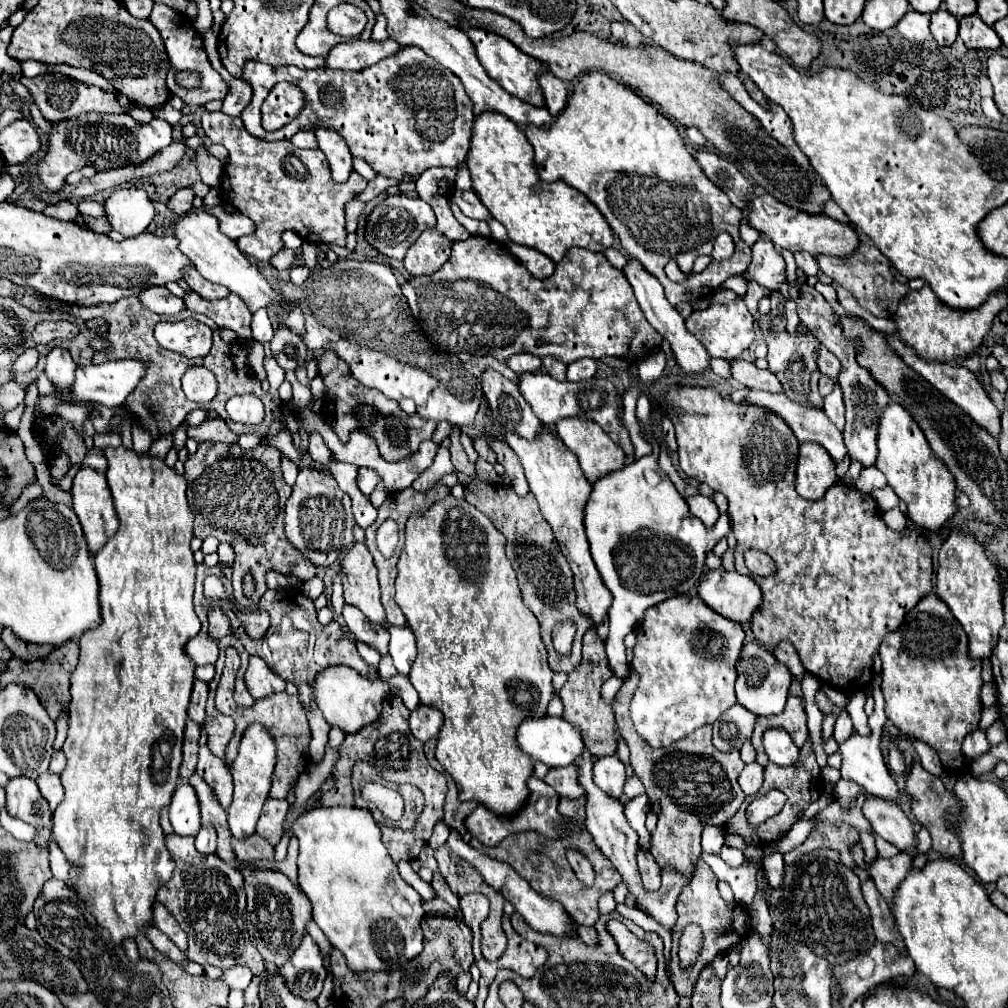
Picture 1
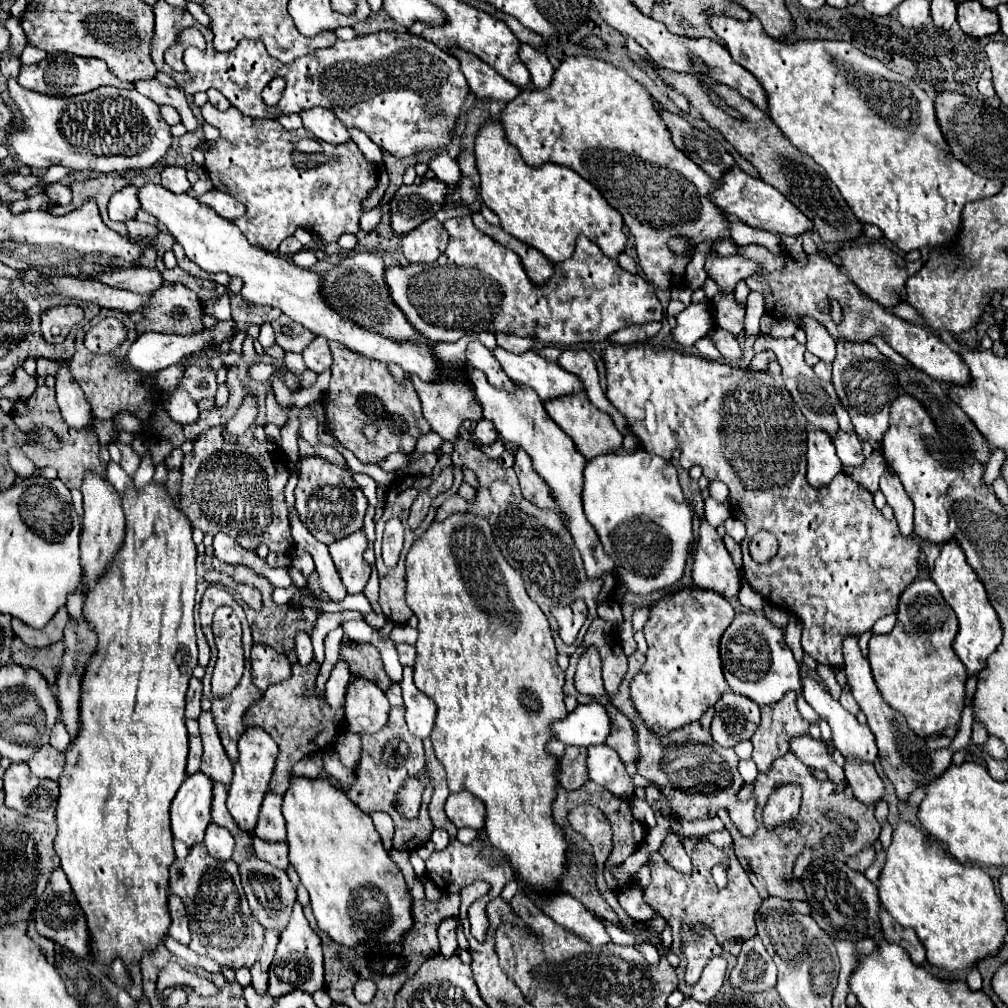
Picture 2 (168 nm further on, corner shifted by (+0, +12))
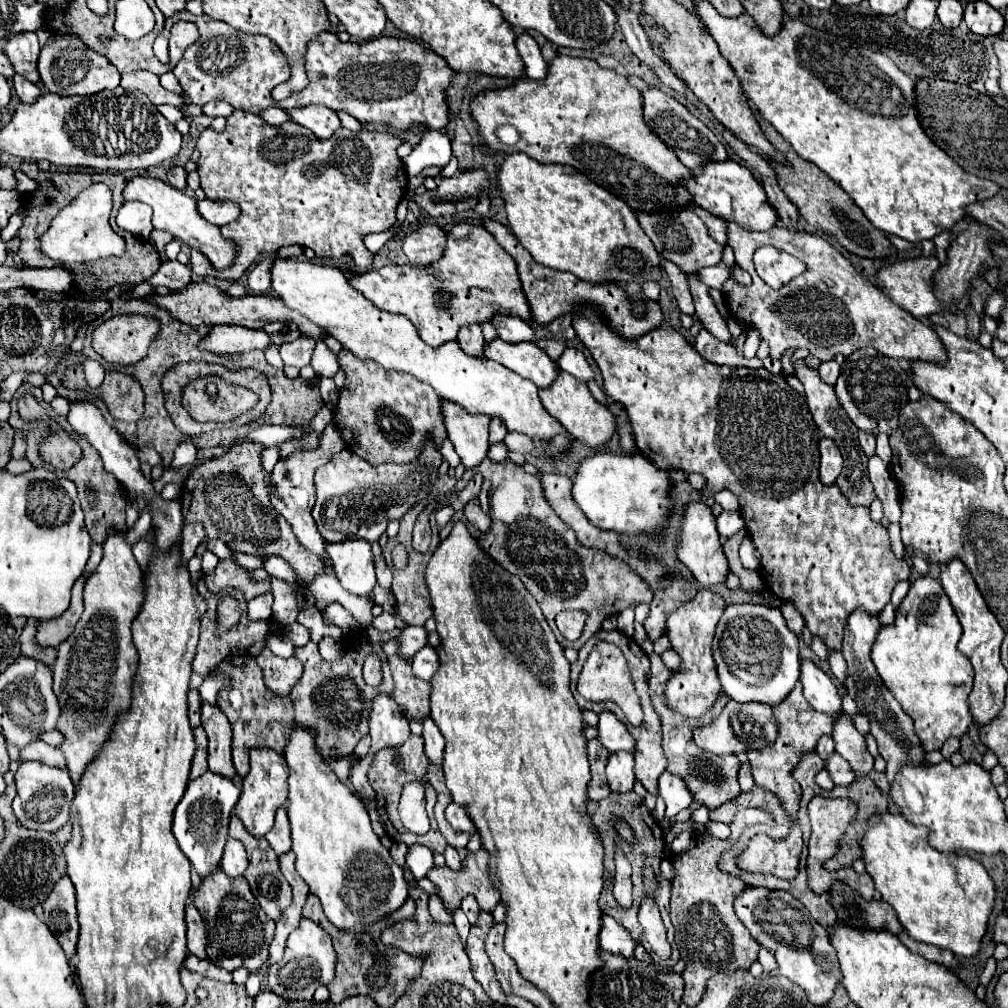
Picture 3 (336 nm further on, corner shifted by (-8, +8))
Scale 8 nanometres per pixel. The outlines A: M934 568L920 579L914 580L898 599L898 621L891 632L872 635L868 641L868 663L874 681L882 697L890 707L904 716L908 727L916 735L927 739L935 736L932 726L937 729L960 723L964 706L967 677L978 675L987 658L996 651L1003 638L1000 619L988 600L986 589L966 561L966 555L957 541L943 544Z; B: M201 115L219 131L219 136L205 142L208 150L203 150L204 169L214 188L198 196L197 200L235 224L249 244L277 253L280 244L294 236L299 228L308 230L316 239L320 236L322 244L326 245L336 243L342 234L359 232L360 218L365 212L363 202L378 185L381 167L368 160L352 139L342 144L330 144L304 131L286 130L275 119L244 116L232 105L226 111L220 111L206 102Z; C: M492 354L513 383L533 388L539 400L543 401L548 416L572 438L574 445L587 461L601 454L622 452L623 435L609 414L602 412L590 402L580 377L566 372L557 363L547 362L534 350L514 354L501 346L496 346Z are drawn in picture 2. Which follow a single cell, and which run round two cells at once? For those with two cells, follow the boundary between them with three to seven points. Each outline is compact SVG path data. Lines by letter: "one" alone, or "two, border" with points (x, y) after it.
A: two, border (927, 574), (955, 614), (957, 630), (951, 641), (951, 647), (965, 668), (967, 676)
B: two, border (214, 188), (232, 195), (244, 206), (244, 213), (231, 221)
C: two, border (584, 391), (581, 390), (573, 394), (558, 395), (554, 398), (542, 400)

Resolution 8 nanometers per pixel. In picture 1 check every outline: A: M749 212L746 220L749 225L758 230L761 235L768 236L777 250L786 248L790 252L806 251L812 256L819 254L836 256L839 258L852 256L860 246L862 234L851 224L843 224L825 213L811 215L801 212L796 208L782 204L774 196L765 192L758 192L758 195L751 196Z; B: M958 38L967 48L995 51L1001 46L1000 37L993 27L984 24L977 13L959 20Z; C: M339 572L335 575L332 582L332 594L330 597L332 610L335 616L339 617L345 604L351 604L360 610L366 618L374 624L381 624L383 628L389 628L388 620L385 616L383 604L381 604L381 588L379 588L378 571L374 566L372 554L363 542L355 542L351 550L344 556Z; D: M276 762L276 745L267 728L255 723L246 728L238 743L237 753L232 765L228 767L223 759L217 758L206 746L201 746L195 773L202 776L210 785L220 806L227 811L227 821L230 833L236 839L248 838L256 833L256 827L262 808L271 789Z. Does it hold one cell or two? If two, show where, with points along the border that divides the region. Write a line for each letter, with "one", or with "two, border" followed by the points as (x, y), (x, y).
A: one
B: one
C: two, border (341, 571), (342, 596), (345, 603)
D: two, border (229, 767), (233, 789), (231, 802), (227, 810)

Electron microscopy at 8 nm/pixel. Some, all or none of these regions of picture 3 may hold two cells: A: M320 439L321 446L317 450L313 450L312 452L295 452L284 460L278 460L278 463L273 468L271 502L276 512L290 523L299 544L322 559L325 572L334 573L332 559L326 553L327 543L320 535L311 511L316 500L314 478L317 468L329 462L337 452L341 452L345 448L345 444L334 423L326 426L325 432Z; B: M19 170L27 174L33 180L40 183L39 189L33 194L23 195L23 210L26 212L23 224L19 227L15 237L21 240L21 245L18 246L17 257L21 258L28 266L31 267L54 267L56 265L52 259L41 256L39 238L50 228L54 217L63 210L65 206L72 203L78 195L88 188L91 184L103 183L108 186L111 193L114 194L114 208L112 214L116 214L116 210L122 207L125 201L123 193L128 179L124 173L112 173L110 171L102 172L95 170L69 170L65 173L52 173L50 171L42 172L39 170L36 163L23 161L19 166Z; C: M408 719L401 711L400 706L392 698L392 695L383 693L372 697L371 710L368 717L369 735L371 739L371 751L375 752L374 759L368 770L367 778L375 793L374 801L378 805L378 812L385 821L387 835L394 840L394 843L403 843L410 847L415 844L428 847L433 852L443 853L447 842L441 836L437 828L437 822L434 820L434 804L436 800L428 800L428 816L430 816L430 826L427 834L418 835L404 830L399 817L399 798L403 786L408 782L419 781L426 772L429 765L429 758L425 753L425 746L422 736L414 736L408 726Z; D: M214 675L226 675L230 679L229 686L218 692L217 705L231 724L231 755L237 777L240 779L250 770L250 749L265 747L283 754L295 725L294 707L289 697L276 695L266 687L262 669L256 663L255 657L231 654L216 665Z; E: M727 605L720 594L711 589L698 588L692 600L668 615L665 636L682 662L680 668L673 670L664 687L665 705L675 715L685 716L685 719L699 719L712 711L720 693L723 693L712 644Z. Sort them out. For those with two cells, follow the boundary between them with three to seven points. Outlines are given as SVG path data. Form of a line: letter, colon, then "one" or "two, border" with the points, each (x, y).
A: one
B: one
C: two, border (411, 734), (400, 745), (383, 747), (375, 752)
D: one
E: one

